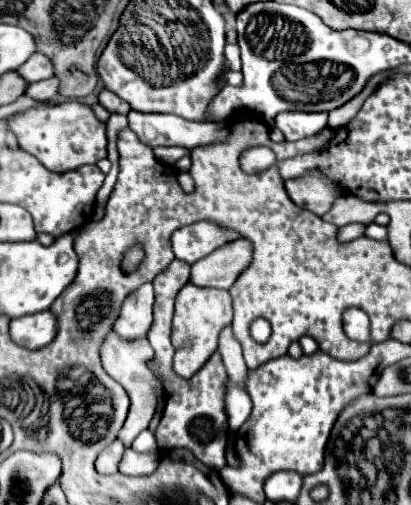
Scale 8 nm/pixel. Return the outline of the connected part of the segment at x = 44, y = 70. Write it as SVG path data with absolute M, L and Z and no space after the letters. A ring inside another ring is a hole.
M33 53L19 69L17 73L29 81L29 83L35 83L35 81L43 81L43 79L49 79L53 77L53 69L51 69L51 61L47 61L47 57L43 57L41 53Z

